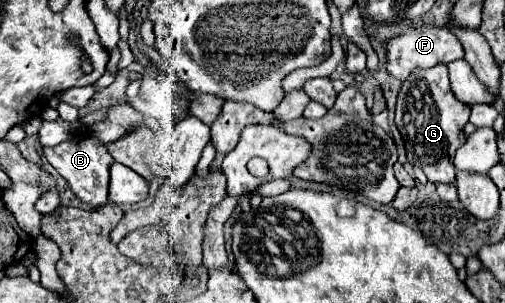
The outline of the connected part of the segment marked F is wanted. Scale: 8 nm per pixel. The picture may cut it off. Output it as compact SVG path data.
M418 22L418 24L410 26L406 32L398 34L386 42L384 68L390 76L404 82L414 68L430 68L430 66L438 66L438 64L448 64L458 58L464 58L462 44L458 42L458 38L454 34L450 34L450 30L446 26L436 26L434 22L428 22L428 24Z

